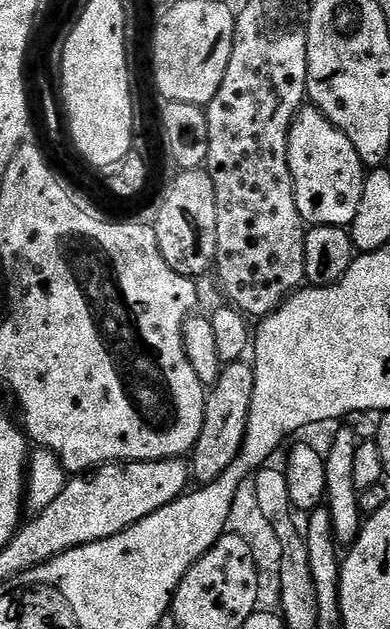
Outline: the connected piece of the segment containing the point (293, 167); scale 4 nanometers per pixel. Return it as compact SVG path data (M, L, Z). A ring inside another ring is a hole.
M305 106L292 123L288 157L298 210L305 225L348 228L360 209L366 175L366 166L360 161L350 138L335 128L316 107Z

